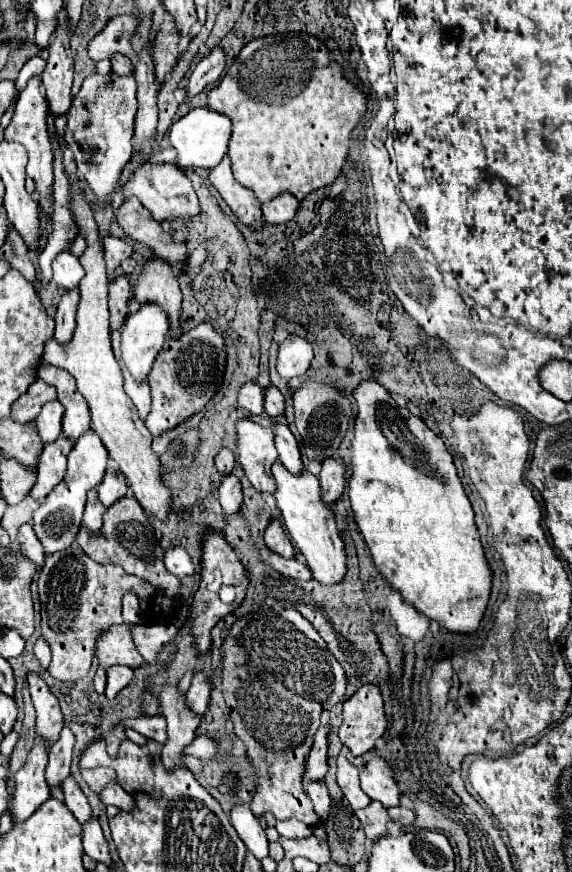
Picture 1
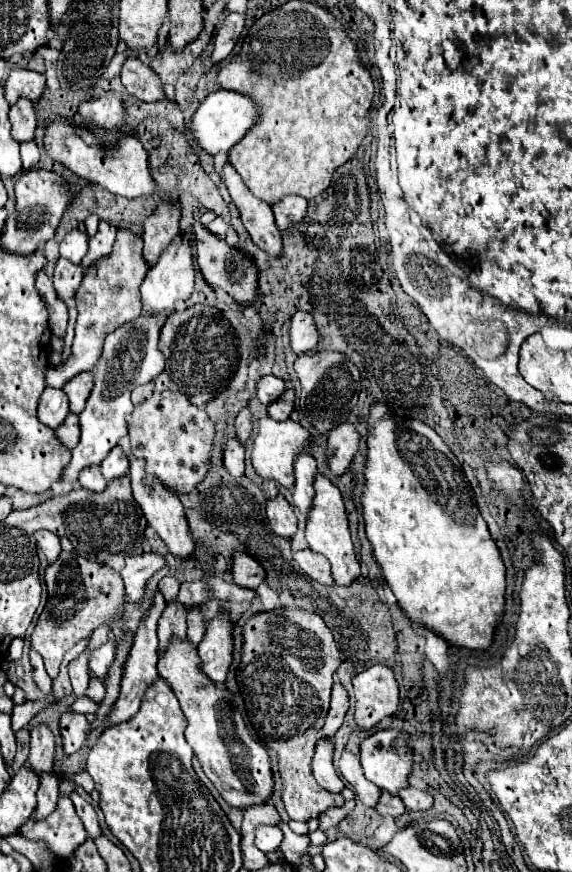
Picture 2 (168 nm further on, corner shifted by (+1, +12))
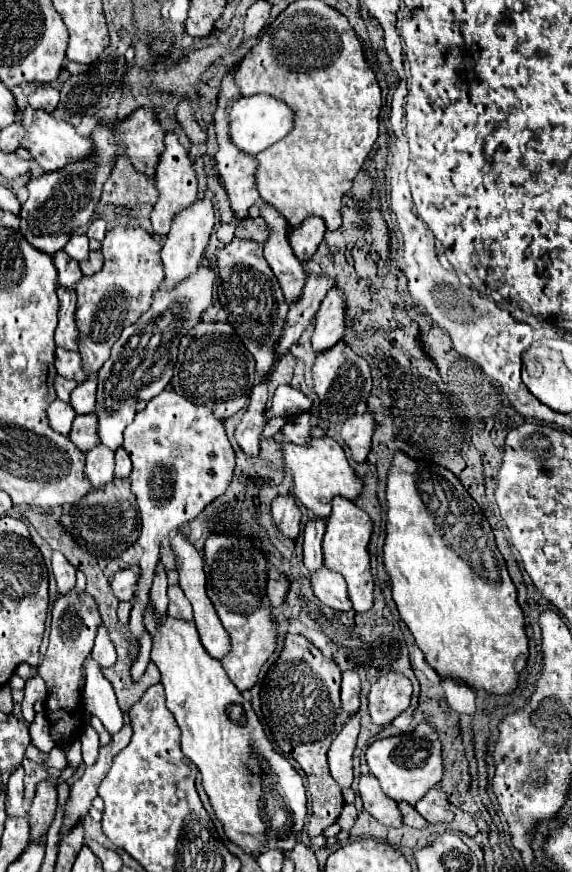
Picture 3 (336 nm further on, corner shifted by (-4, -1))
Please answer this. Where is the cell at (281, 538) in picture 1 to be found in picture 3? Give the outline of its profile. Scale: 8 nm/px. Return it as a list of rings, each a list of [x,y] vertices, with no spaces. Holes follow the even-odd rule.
[[[277,496],[271,504],[271,514],[277,530],[295,540],[301,534],[301,510],[293,496]]]

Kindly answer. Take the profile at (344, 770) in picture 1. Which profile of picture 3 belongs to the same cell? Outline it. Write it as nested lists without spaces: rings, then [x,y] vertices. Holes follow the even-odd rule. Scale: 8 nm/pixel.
[[[363,774],[359,778],[359,794],[363,800],[365,810],[383,826],[391,826],[391,828],[399,828],[401,822],[401,812],[397,808],[397,802],[391,800],[389,796],[383,794],[379,782],[375,776],[371,774]]]

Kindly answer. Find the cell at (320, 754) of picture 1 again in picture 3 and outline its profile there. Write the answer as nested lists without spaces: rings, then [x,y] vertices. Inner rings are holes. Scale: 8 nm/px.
[[[343,672],[341,682],[341,708],[347,716],[355,714],[359,708],[359,692],[361,692],[361,680],[355,672]]]

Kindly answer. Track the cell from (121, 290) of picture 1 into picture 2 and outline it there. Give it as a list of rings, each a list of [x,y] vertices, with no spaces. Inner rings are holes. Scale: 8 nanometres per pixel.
[[[118,227],[116,243],[110,255],[92,263],[86,271],[78,291],[76,291],[76,307],[78,307],[78,321],[76,321],[76,337],[72,345],[72,355],[60,363],[58,367],[46,369],[46,385],[50,387],[64,387],[66,381],[76,377],[78,373],[92,371],[98,363],[102,353],[102,345],[108,333],[112,333],[118,325],[126,321],[134,321],[142,313],[142,299],[140,299],[140,285],[146,275],[148,263],[142,255],[142,237],[134,235],[130,229]]]

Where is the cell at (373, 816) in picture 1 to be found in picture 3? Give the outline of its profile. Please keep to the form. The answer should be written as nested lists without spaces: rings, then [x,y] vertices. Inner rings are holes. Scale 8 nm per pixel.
[[[399,804],[399,810],[401,810],[401,816],[403,816],[403,822],[411,828],[425,828],[427,826],[427,820],[421,818],[421,814],[417,814],[417,810],[409,804]]]

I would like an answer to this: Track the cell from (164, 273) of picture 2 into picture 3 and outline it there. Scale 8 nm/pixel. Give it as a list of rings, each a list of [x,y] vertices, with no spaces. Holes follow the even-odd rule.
[[[197,200],[173,220],[171,232],[167,234],[167,240],[163,242],[163,250],[161,250],[161,260],[165,266],[165,280],[161,288],[173,290],[179,282],[187,280],[197,270],[197,266],[203,260],[203,250],[209,242],[209,234],[213,226],[215,226],[215,216],[213,216],[211,200]]]

